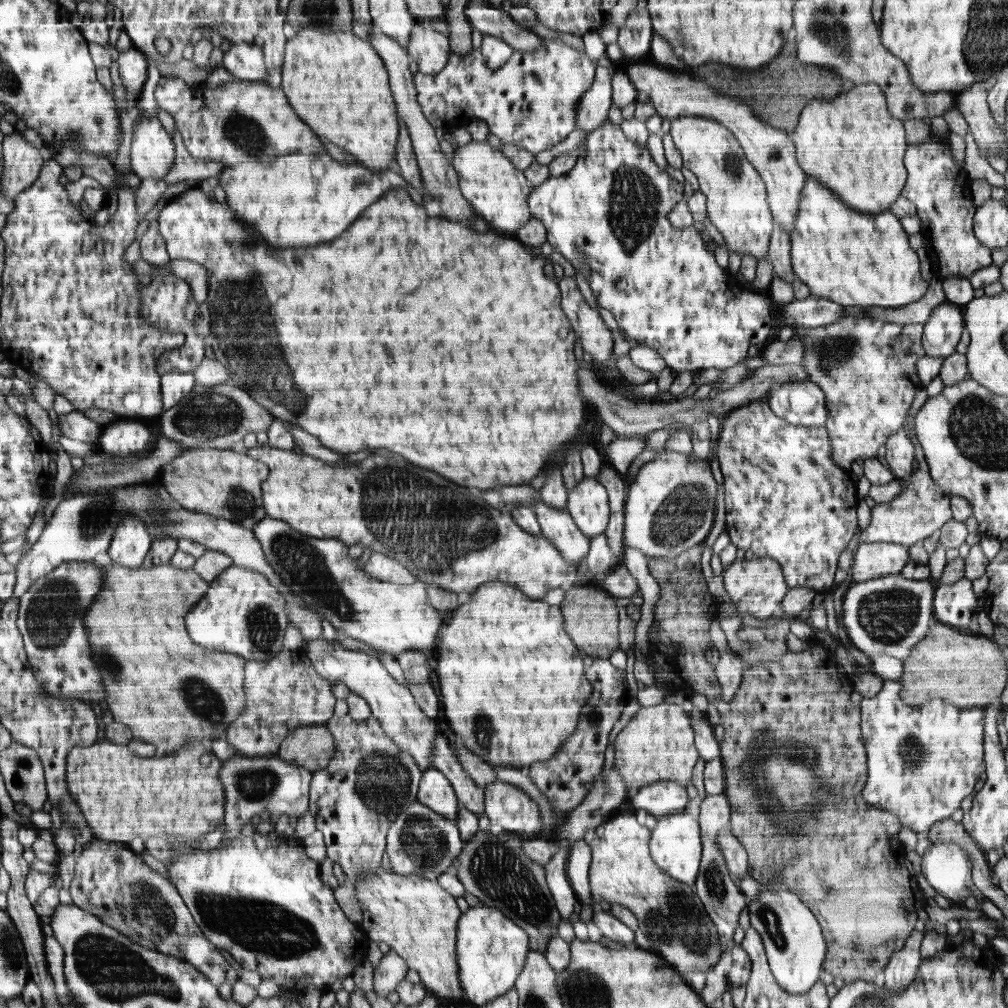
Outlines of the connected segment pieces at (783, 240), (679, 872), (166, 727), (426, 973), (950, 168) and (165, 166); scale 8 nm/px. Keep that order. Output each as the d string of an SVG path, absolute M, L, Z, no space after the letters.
M776 224L772 230L771 245L768 256L772 261L774 272L779 275L782 281L794 284L796 273L792 267L791 238L784 230L784 226Z
M680 812L662 816L652 830L651 851L656 865L666 874L688 886L694 887L702 862L702 829L699 821L689 813Z
M99 558L97 561L96 565L104 571L105 582L101 594L89 606L85 626L89 630L88 641L92 642L96 670L106 687L106 701L114 721L128 726L134 738L156 746L156 752L160 752L158 756L174 754L192 740L206 738L207 742L226 738L227 729L247 708L244 674L248 661L240 656L202 648L190 640L187 627L187 615L208 594L212 582L200 578L193 568L180 569L170 562L132 570L111 559Z
M380 868L376 874L358 876L354 884L355 895L362 909L362 925L373 941L386 942L407 962L408 968L413 968L421 977L421 983L427 990L439 999L451 1001L467 1000L460 983L460 966L456 958L456 934L458 933L459 918L462 916L455 898L446 892L438 880L428 880L418 874L400 876L396 872Z
M932 135L923 144L912 144L905 151L904 162L907 171L907 180L901 195L914 202L917 208L917 216L920 219L921 229L919 230L926 238L932 264L936 270L936 277L945 280L950 277L970 278L978 269L986 268L992 264L992 250L980 243L974 234L974 215L977 206L971 199L970 182L967 172L963 166L959 166L952 158L947 146L946 137Z
M137 116L130 152L132 171L141 180L164 181L173 170L175 159L174 141L159 120Z

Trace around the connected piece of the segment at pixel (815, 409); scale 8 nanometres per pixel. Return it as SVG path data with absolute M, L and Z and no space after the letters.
M808 380L778 384L766 401L776 415L794 426L821 427L828 420L826 393Z

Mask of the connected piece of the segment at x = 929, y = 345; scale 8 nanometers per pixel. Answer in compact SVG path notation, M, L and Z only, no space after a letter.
M946 302L938 304L923 325L921 345L928 356L946 358L956 352L965 322L962 307Z

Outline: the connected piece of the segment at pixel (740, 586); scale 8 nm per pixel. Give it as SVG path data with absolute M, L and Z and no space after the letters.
M770 557L736 560L722 573L724 587L730 599L736 604L737 611L757 619L769 619L776 612L776 608L780 608L782 598L787 597L786 592L789 592L783 568Z

